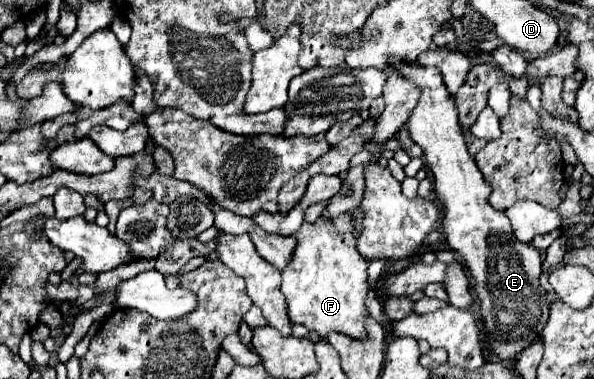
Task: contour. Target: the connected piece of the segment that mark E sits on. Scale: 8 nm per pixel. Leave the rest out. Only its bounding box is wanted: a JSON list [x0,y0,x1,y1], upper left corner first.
[397,67,551,361]

